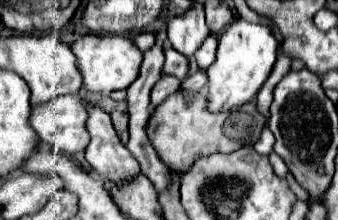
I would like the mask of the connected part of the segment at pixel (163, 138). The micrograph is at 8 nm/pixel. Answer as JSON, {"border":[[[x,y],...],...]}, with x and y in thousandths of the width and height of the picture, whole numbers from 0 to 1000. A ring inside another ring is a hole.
{"border":[[[527,409],[462,491],[456,527],[432,573],[432,600],[444,618],[444,645],[456,627],[450,664],[462,673],[473,727],[538,791],[592,709],[615,709],[633,691],[692,691],[704,673],[746,664],[769,627],[781,573],[787,527],[763,509],[757,455],[686,491],[686,509],[621,509],[604,427]]]}

